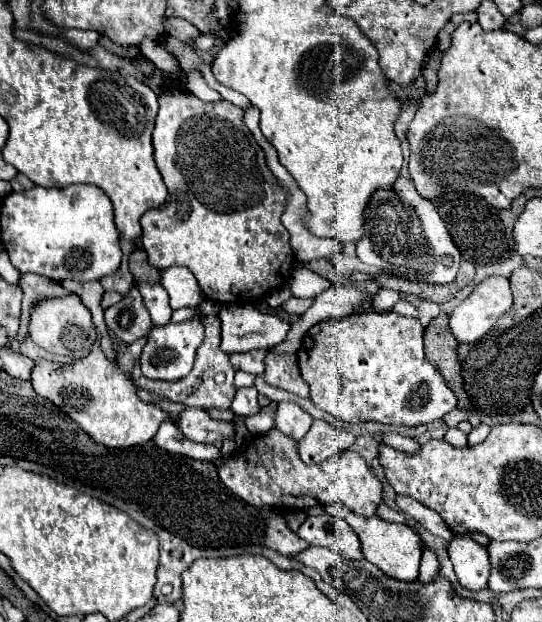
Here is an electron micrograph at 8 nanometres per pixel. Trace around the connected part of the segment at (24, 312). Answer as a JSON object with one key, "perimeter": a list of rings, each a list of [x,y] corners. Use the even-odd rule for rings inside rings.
{"perimeter":[[[23,275],[21,289],[23,289],[23,307],[21,307],[21,325],[17,333],[19,343],[23,343],[29,337],[29,313],[33,305],[37,305],[43,299],[71,295],[71,291],[63,289],[59,283],[51,279],[43,279],[41,275]]]}

